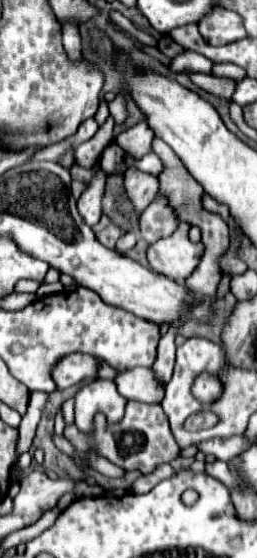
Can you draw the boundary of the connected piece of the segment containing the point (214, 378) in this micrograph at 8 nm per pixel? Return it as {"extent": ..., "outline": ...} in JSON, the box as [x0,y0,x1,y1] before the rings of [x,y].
{"extent":[192,373,222,403],"outline":[[[200,373],[194,379],[192,395],[198,397],[198,401],[202,401],[202,403],[216,401],[222,395],[222,381],[220,381],[220,377],[216,373]]]}

